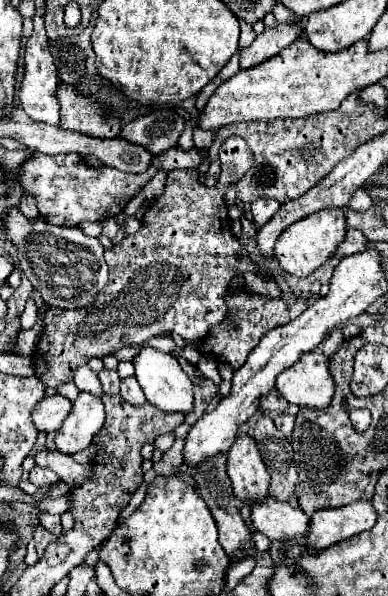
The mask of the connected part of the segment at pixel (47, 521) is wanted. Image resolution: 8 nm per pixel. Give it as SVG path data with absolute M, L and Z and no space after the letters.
M40 512L40 514L38 514L38 520L40 520L40 524L42 524L48 532L60 536L60 532L62 532L60 516L52 516L52 514L48 514L48 512Z

